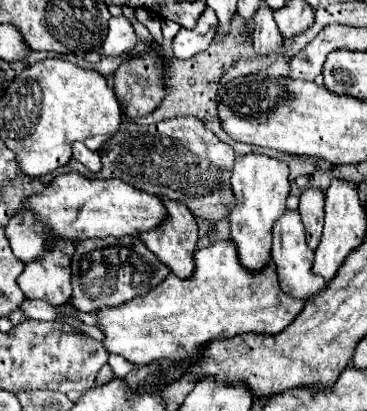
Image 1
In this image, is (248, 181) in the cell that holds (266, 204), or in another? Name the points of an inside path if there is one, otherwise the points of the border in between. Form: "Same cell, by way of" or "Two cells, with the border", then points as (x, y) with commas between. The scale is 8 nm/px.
Same cell, by way of (254, 194)

